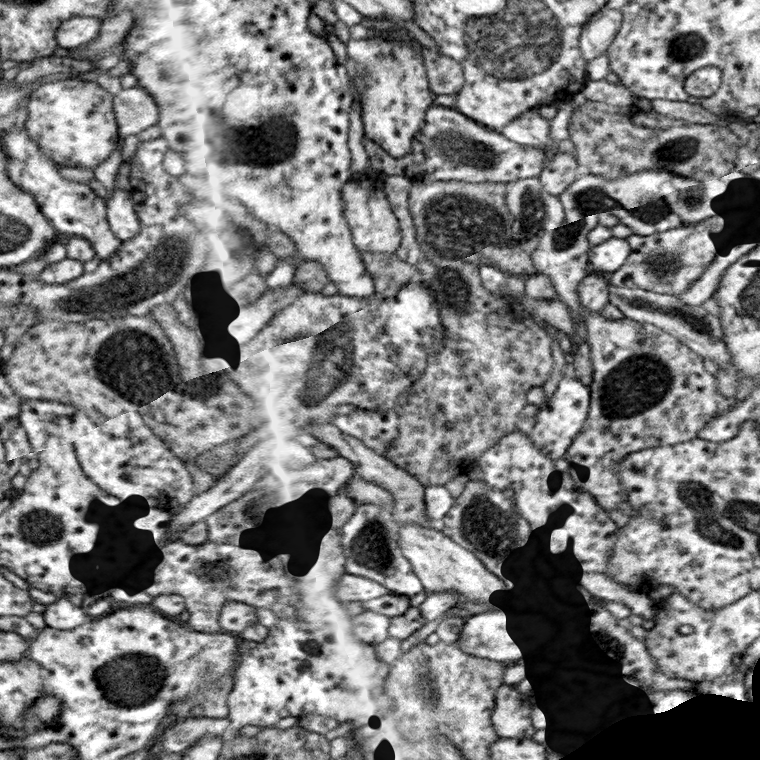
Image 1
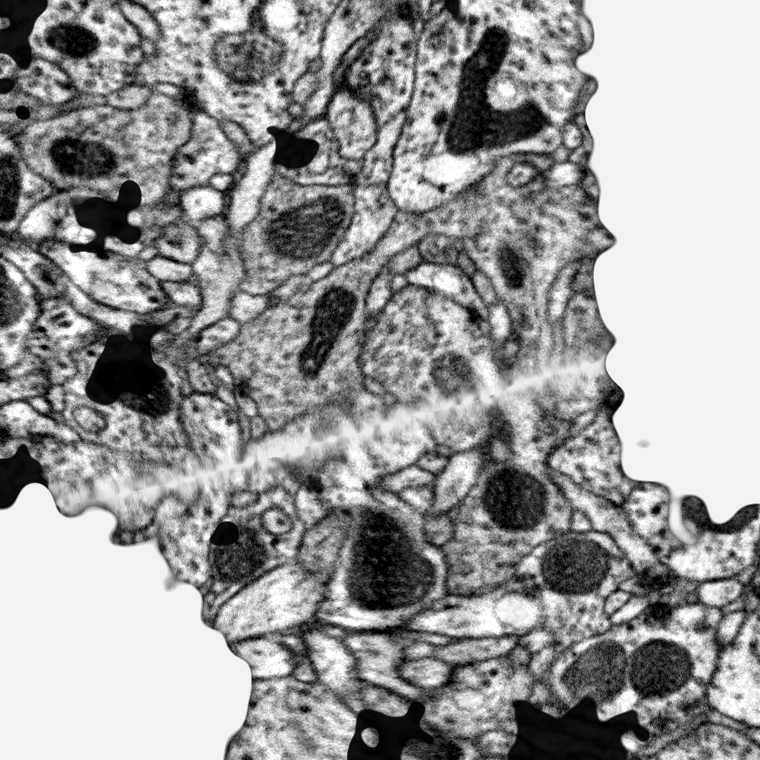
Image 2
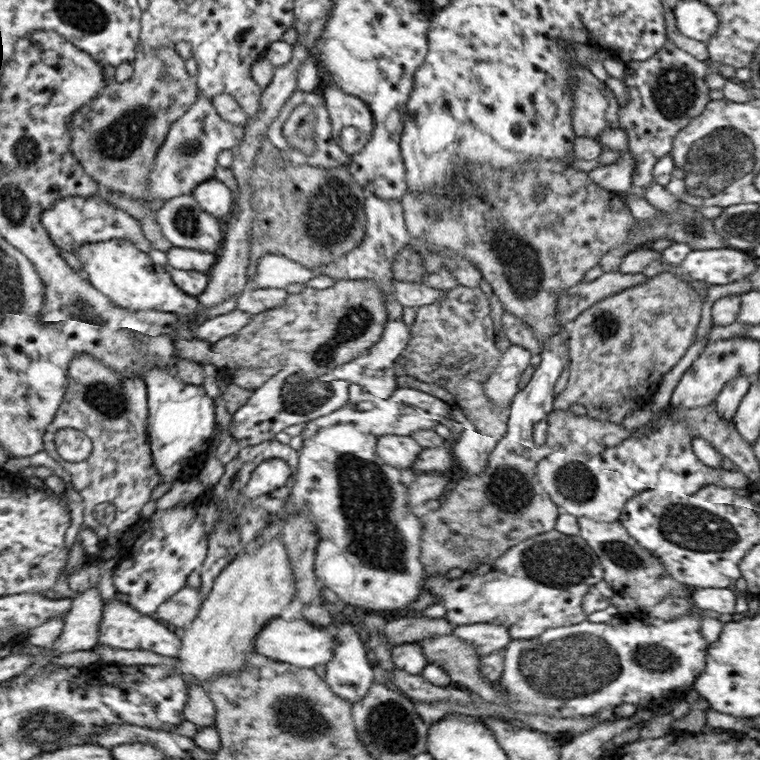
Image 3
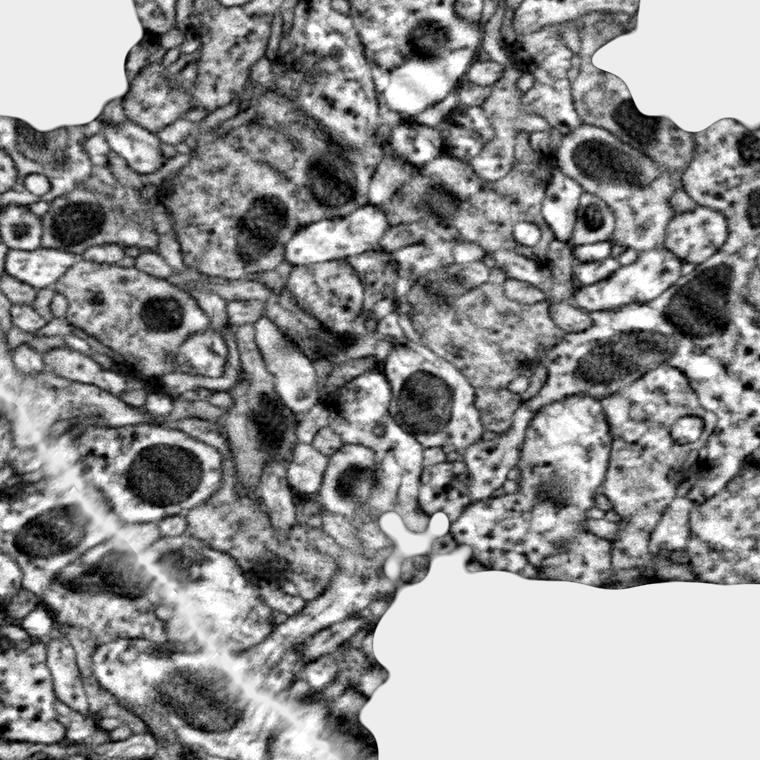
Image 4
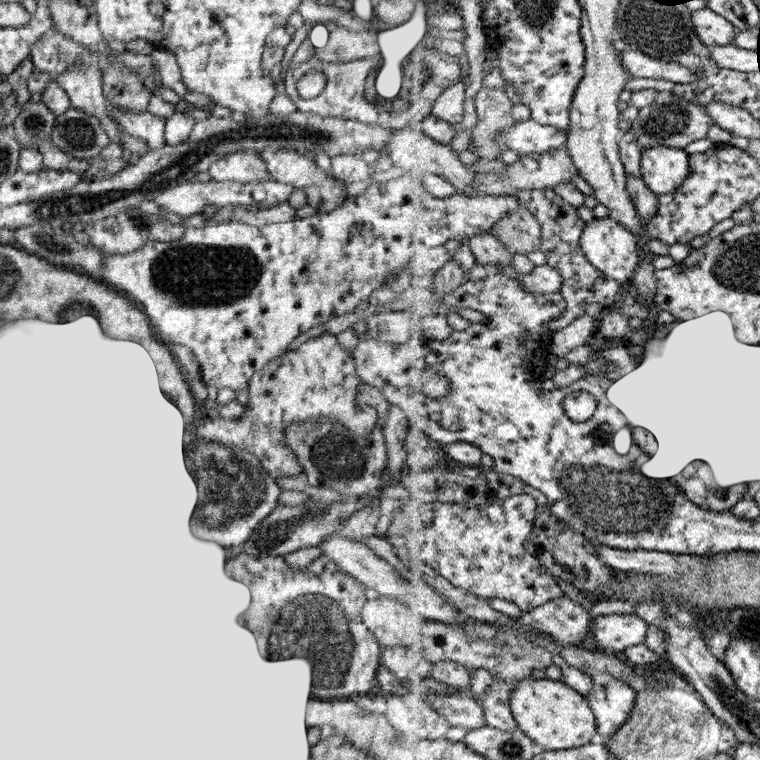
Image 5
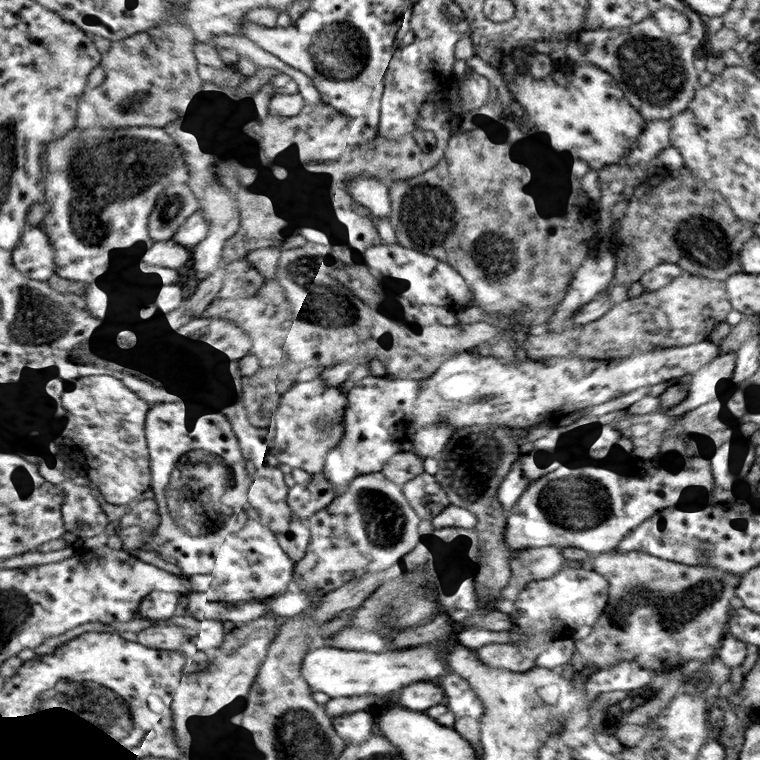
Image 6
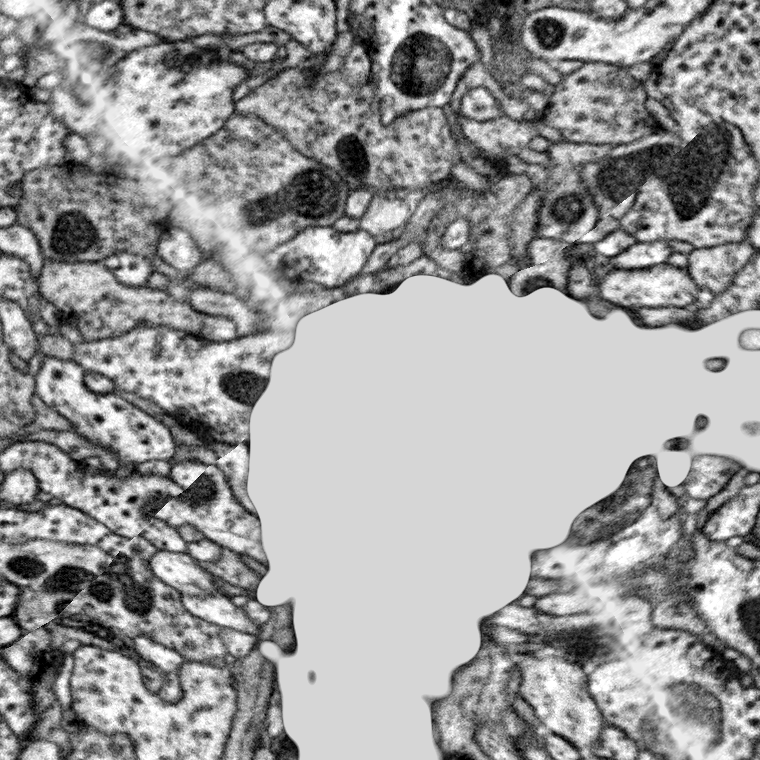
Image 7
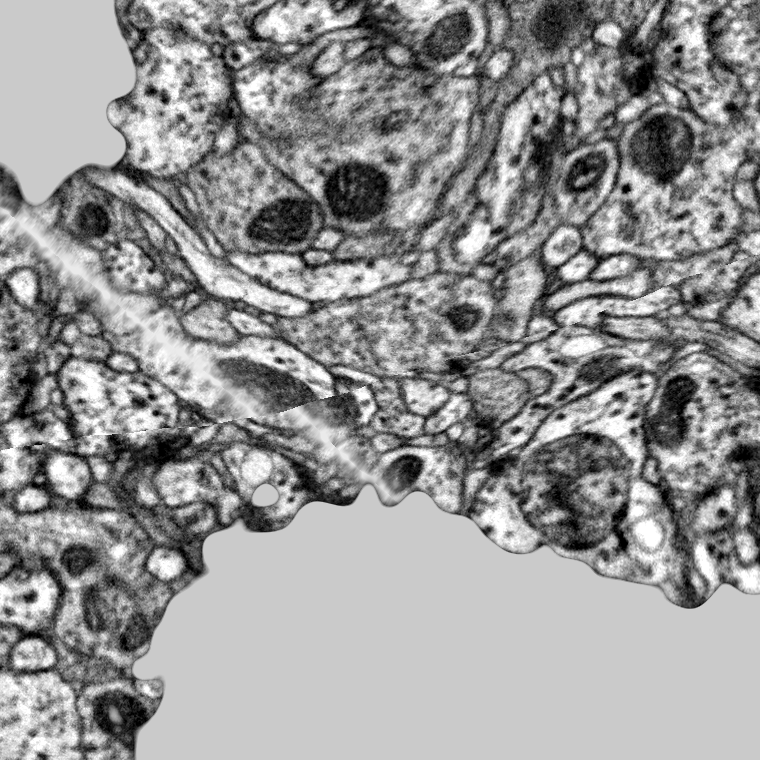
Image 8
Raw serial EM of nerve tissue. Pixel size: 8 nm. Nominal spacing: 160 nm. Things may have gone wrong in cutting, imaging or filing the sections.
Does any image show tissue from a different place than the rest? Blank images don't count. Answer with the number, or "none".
5

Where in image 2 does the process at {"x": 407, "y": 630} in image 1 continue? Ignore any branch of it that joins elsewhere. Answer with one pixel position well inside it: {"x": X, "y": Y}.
{"x": 375, "y": 648}

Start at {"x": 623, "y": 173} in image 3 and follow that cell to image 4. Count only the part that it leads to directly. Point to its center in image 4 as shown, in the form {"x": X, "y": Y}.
{"x": 142, "y": 150}

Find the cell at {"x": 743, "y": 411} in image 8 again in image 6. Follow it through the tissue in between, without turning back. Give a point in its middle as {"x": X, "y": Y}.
{"x": 105, "y": 432}

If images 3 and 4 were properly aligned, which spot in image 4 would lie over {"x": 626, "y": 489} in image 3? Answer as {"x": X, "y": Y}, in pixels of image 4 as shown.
{"x": 103, "y": 478}

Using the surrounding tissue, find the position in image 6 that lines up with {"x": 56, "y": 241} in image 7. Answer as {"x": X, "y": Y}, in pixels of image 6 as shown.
{"x": 717, "y": 247}

